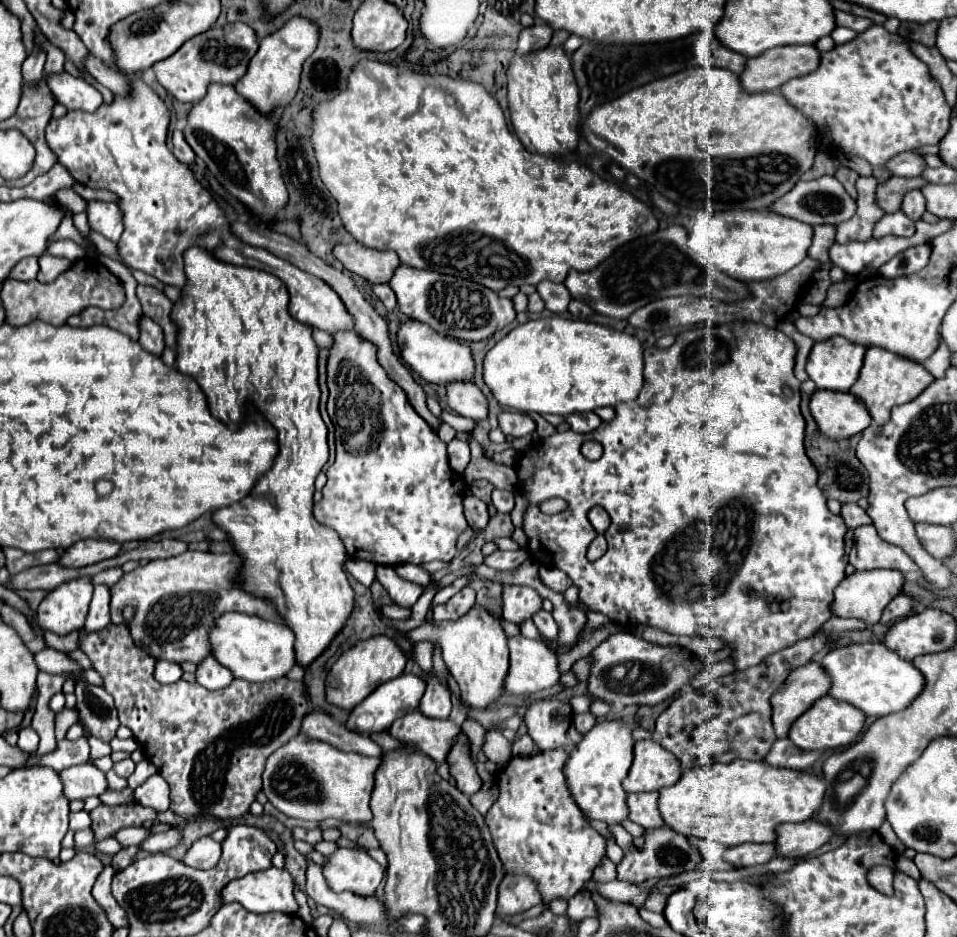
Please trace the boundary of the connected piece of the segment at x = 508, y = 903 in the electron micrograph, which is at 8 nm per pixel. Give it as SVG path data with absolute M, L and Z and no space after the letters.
M505 876L499 886L499 902L497 902L497 914L499 916L517 916L529 910L531 906L537 906L541 902L541 896L527 876Z

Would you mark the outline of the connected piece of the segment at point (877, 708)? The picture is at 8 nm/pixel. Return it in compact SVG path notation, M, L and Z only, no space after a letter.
M869 642L869 644L851 644L845 648L835 648L827 652L821 660L827 676L831 678L829 696L835 700L849 702L851 706L865 712L869 718L885 716L897 710L903 710L919 696L923 690L923 674L899 654L885 648L883 642Z

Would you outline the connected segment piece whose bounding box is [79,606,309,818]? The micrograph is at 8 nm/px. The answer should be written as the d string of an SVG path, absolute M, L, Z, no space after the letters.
M127 606L123 610L123 624L107 624L107 628L101 628L99 632L79 636L79 648L89 656L93 670L103 678L103 690L115 700L119 722L133 732L145 752L145 758L155 764L159 774L169 782L171 810L187 818L195 814L213 814L219 818L245 814L255 800L255 794L261 790L261 774L269 754L299 734L299 724L309 712L305 682L289 678L263 684L233 680L229 688L217 692L185 680L163 686L153 678L157 660L131 640L129 628L133 618L135 608Z

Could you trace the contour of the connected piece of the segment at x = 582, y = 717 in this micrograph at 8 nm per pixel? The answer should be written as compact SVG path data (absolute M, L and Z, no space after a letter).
M585 712L585 714L575 714L575 716L573 716L573 724L575 724L575 728L577 728L581 734L587 734L587 732L595 726L595 722L597 722L597 718L595 718L593 714L589 714L589 712Z

